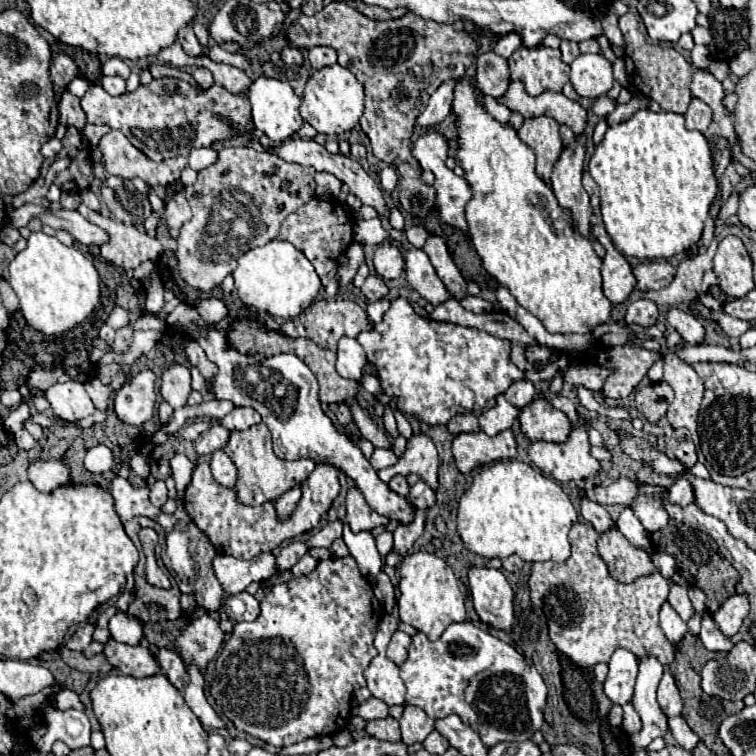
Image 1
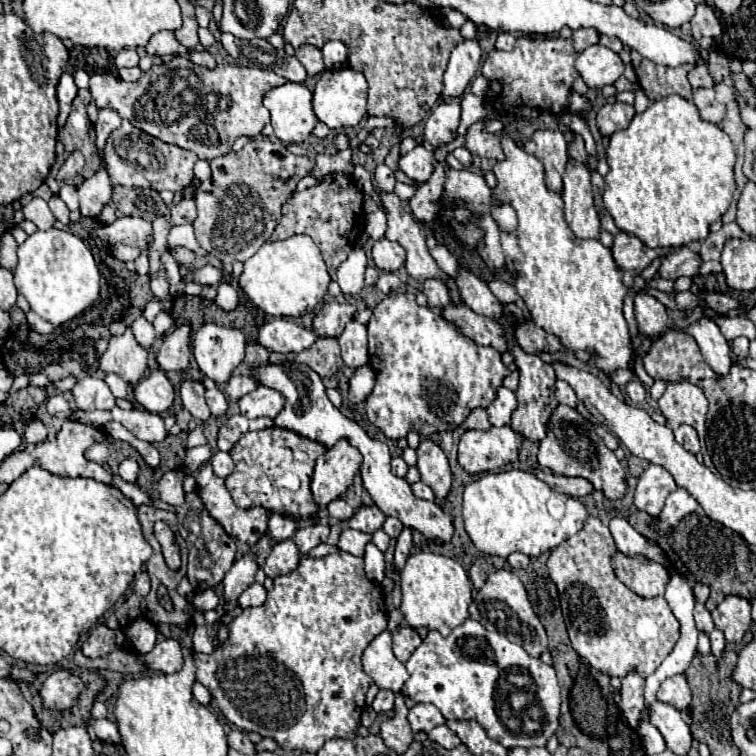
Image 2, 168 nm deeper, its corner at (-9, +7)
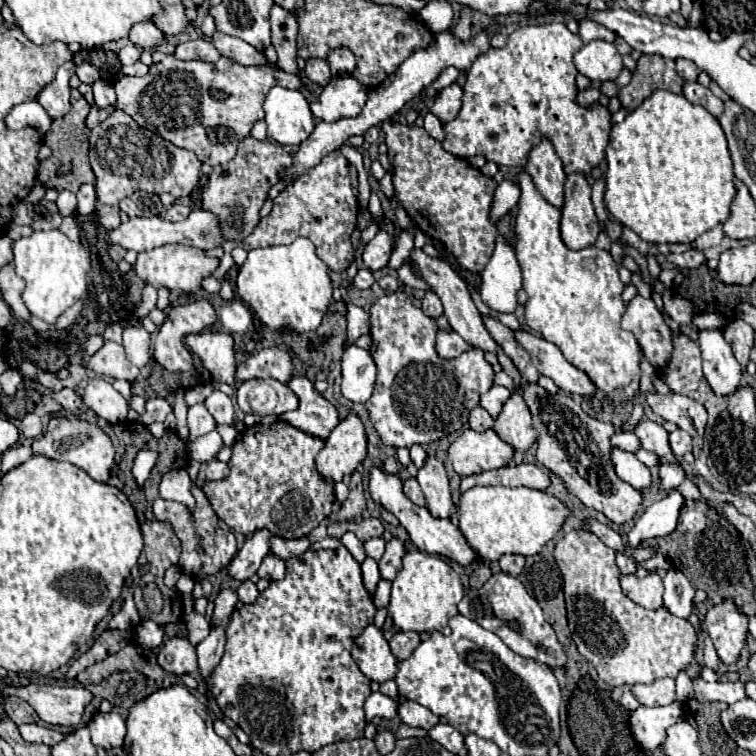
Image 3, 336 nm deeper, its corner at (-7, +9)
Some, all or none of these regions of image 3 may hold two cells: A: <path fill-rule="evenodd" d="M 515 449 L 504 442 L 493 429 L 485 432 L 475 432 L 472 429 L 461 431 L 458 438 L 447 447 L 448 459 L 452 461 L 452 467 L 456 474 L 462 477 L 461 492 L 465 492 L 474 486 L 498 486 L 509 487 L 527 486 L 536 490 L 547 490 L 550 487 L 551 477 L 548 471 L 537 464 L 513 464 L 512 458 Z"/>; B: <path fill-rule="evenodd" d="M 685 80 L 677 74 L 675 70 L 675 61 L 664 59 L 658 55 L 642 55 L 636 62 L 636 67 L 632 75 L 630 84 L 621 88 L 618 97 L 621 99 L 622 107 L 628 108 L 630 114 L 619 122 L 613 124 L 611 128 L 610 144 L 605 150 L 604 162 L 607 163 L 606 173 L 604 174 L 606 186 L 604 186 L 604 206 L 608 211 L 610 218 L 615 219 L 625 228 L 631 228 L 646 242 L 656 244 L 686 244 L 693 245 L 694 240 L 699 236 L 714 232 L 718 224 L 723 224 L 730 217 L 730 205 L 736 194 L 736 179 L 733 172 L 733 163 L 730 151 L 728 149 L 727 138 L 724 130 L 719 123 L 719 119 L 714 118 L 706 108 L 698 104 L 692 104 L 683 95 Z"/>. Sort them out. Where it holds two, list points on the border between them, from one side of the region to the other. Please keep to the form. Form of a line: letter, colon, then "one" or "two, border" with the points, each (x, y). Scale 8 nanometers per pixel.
A: two, border (512, 463), (487, 470), (462, 477)
B: two, border (682, 95), (667, 89), (660, 89), (654, 91), (631, 111)

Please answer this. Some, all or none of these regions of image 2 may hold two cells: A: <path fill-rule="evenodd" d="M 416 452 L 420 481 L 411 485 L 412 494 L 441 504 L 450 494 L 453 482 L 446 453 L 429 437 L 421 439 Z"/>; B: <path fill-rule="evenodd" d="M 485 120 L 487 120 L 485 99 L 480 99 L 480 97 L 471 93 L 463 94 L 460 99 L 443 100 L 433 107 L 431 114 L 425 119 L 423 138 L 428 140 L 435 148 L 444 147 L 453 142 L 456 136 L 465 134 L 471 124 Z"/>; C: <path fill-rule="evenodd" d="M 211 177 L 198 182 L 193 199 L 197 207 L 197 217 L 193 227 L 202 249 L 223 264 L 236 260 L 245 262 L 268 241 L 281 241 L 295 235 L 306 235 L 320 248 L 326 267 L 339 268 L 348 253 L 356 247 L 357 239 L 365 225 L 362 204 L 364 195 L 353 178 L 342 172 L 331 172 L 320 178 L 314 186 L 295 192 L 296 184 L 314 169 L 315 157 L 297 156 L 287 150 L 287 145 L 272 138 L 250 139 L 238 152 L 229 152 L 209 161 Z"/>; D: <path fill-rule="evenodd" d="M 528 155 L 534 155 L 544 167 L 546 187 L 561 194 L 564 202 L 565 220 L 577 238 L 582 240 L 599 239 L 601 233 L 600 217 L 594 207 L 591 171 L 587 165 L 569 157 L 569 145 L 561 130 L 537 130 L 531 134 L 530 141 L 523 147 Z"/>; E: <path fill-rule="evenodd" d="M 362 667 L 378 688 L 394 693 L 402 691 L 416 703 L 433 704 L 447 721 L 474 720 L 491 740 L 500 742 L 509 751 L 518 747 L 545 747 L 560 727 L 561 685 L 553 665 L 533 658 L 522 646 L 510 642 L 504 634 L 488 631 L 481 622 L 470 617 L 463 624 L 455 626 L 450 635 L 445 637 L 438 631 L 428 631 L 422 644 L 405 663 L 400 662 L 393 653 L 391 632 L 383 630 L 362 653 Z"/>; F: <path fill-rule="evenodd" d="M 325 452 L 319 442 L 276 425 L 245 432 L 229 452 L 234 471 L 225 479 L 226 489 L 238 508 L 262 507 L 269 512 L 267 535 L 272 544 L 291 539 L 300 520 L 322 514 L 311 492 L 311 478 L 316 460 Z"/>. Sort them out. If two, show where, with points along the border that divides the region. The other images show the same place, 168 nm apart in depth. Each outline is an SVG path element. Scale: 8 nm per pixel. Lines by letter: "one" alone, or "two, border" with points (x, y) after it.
A: two, border (420, 481), (425, 483), (433, 492), (435, 500)
B: two, border (460, 99), (460, 118), (456, 129), (457, 135)
C: two, border (294, 191), (280, 208), (279, 220), (269, 235), (270, 240)
D: two, border (570, 158), (566, 162), (562, 174), (561, 195)
E: two, border (405, 663), (405, 669), (409, 676), (403, 682), (401, 690)
F: two, border (270, 514), (282, 513), (298, 521)

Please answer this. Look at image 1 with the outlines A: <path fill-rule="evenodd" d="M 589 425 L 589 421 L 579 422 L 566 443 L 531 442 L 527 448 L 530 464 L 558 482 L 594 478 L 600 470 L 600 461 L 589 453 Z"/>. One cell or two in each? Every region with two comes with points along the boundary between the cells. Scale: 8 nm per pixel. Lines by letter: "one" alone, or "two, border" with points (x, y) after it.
A: one

